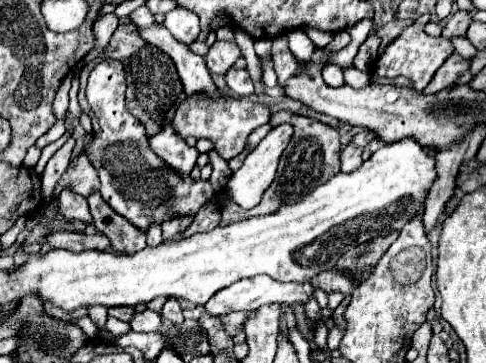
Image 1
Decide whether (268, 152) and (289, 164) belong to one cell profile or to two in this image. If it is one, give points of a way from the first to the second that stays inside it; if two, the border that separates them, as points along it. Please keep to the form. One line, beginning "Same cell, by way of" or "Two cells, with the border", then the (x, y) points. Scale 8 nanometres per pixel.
Two cells, with the border (263, 195), (276, 176), (282, 153), (286, 150), (292, 137), (295, 136), (294, 126), (291, 123), (273, 126)

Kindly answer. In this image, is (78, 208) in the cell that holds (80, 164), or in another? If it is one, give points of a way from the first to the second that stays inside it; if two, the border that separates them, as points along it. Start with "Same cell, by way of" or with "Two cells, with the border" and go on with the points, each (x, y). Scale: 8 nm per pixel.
Two cells, with the border (59, 195), (62, 192), (62, 189), (70, 187), (70, 189), (72, 189), (74, 193), (79, 193), (80, 195), (82, 195), (82, 197), (87, 198)

